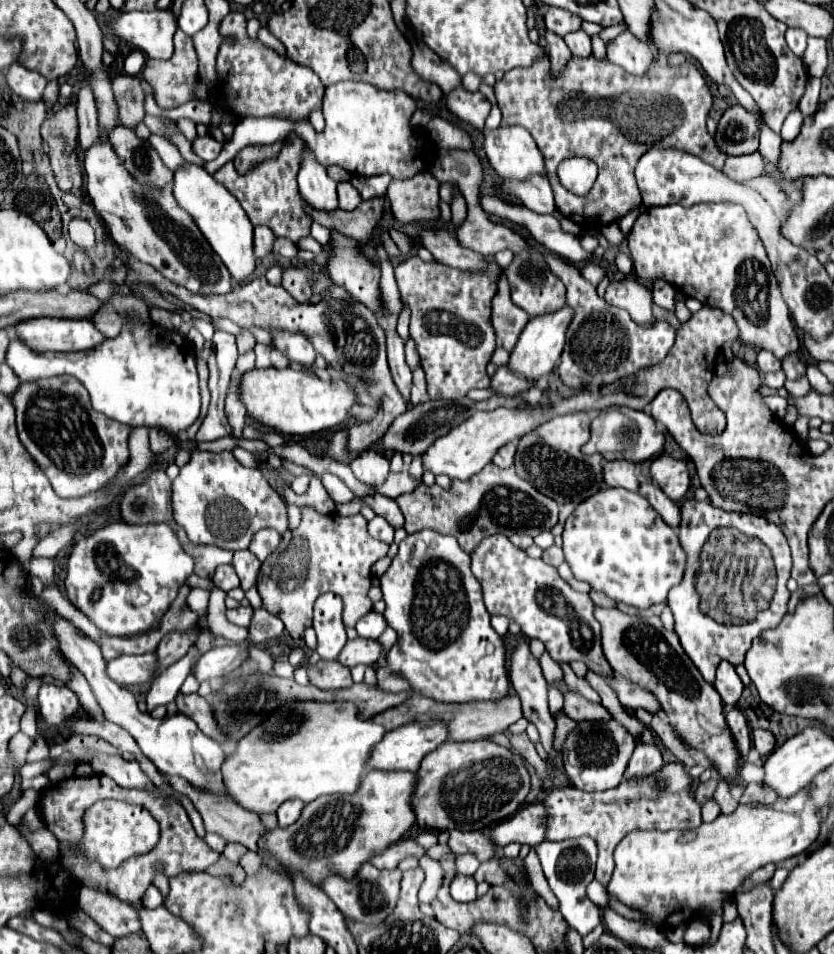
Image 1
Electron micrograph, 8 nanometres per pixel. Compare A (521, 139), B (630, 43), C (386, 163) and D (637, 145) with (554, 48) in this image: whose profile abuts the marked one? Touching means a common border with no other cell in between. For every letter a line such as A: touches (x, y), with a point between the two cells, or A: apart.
A: apart
B: apart
C: apart
D: touches (549, 65)

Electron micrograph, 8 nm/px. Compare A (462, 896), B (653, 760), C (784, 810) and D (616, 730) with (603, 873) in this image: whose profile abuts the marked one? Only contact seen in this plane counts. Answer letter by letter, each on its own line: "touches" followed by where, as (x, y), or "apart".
A: apart
B: touches (645, 775)
C: touches (644, 830)
D: touches (595, 791)

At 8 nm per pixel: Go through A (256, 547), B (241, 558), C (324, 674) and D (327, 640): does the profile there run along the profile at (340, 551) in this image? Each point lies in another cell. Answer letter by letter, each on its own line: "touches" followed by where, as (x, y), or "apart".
A: touches (274, 549)
B: touches (259, 573)
C: apart
D: touches (342, 602)

